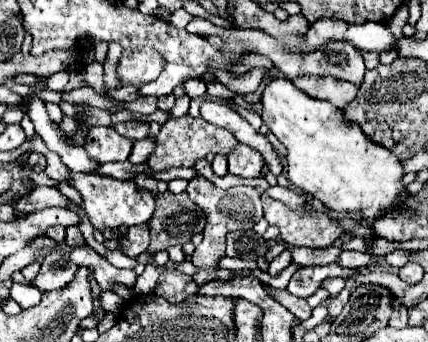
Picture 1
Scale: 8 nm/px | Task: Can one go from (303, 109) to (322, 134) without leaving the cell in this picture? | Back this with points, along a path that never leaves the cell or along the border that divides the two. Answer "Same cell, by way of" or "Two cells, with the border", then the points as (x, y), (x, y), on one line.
Same cell, by way of (314, 121)

